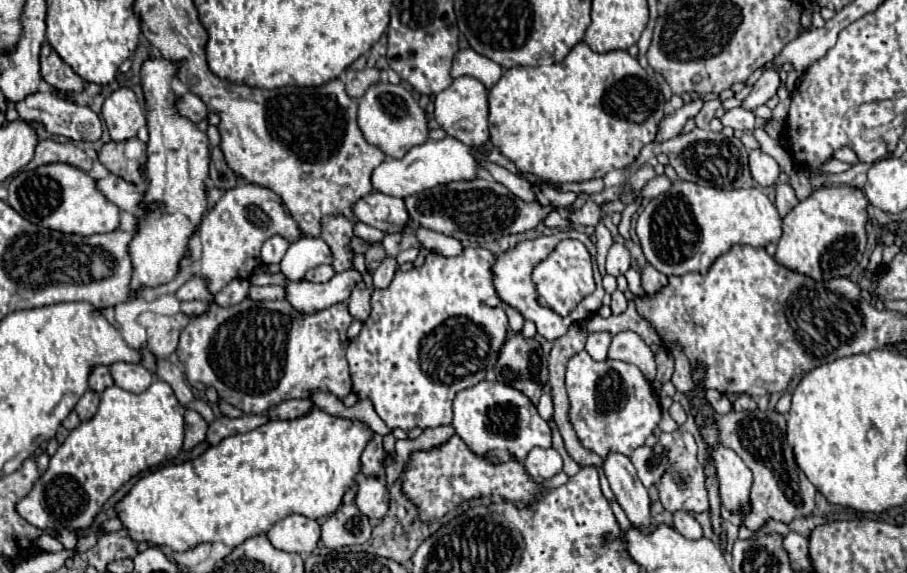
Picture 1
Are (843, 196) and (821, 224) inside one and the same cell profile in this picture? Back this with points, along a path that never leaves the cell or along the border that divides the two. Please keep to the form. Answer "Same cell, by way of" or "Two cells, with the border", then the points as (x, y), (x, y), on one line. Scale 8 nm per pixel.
Same cell, by way of (848, 223)

